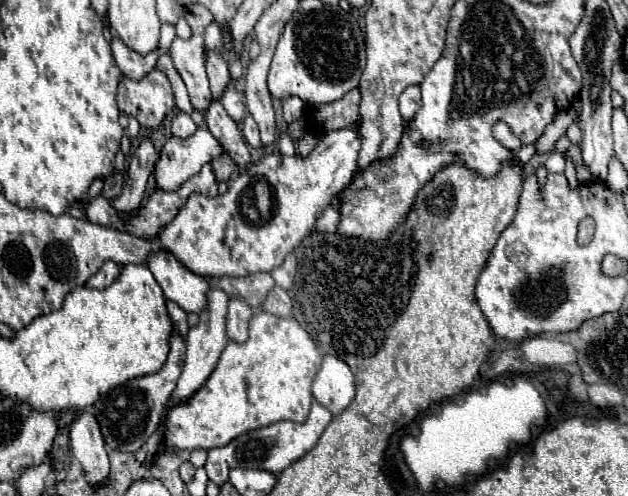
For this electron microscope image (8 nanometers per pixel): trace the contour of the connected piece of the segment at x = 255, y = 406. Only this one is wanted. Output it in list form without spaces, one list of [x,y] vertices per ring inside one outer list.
[[[259,310],[249,320],[249,338],[237,348],[225,348],[215,370],[207,382],[183,404],[171,404],[167,408],[167,420],[161,422],[163,440],[167,448],[179,450],[211,450],[229,444],[243,432],[269,426],[279,420],[305,422],[311,408],[311,382],[319,370],[321,354],[309,334],[293,318],[279,318],[265,310]]]

